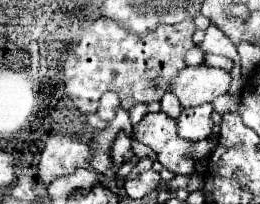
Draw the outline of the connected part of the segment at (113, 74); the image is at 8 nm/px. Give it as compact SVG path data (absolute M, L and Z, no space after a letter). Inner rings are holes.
M99 18L83 30L81 40L65 58L65 90L83 114L95 114L99 98L105 92L117 92L125 110L131 110L139 102L159 102L169 92L169 80L187 66L185 52L195 46L193 32L193 20L185 20L137 36L123 30L111 18Z

